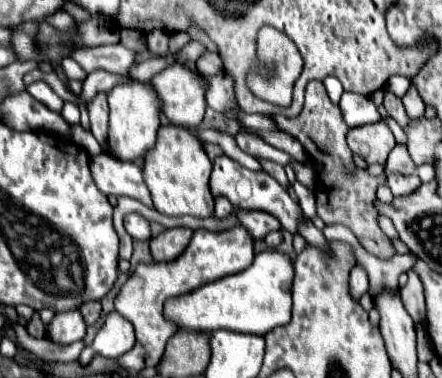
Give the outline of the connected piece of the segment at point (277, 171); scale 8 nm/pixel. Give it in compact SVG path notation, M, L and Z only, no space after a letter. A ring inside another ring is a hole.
M257 158L257 160L261 162L263 170L265 170L269 176L273 176L275 180L279 180L283 186L287 186L287 184L289 184L289 180L287 180L287 176L285 176L285 168L283 168L281 164L271 162L271 160L263 160L263 158Z

